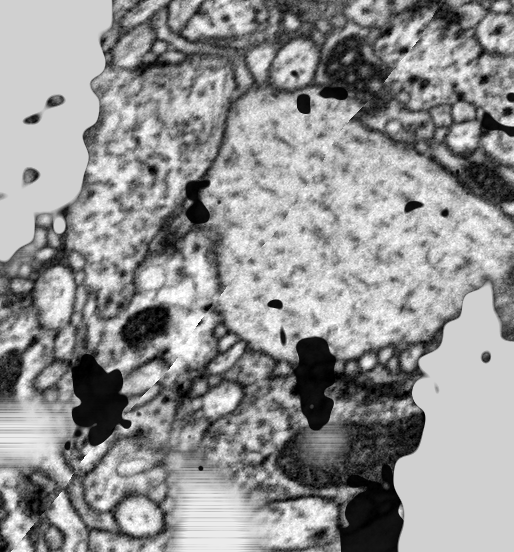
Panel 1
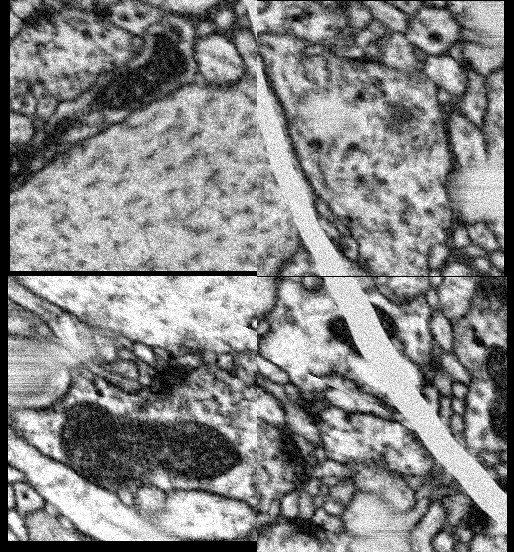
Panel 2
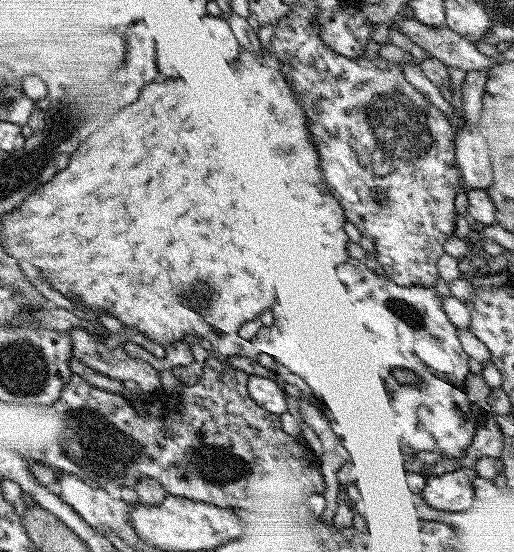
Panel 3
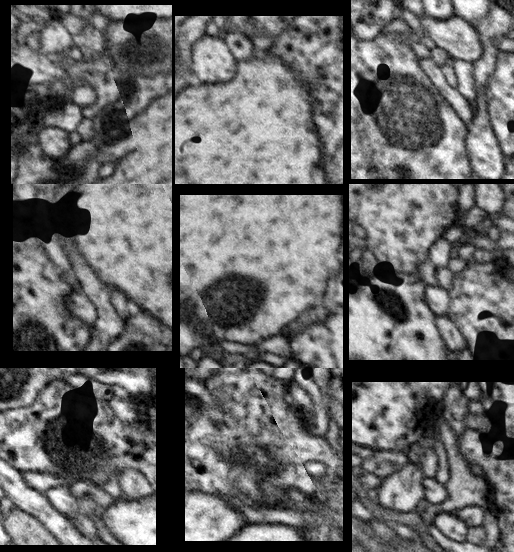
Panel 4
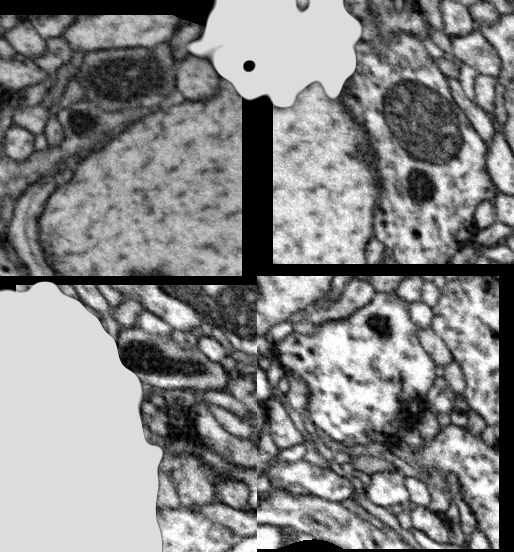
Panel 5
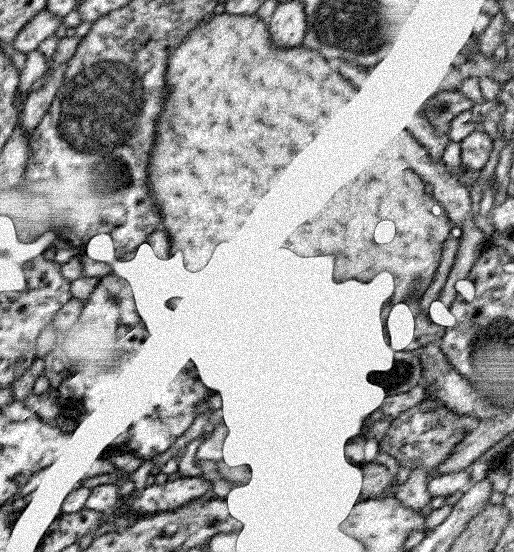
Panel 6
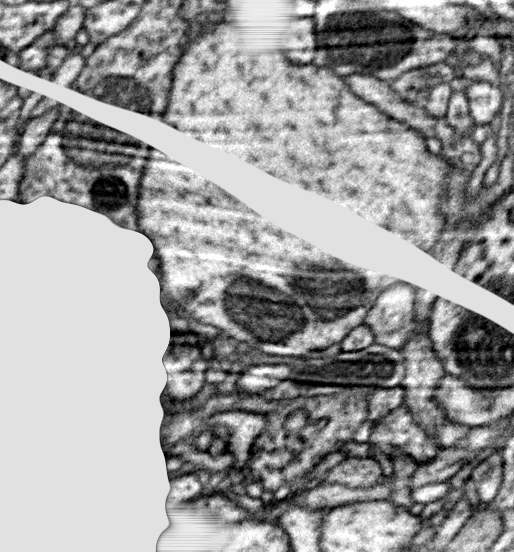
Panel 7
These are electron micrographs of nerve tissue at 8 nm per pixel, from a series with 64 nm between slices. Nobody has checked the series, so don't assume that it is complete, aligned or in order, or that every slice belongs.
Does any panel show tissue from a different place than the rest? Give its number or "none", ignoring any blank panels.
none

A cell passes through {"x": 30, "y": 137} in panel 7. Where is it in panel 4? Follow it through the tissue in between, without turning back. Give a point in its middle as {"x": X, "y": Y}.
{"x": 462, "y": 107}

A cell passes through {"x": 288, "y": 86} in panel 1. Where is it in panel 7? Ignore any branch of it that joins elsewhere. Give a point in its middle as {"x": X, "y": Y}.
{"x": 298, "y": 41}

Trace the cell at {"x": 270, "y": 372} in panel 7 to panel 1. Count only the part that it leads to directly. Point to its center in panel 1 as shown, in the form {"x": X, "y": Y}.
{"x": 219, "y": 401}

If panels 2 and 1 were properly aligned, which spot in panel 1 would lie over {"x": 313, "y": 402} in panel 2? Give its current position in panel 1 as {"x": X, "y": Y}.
{"x": 179, "y": 395}

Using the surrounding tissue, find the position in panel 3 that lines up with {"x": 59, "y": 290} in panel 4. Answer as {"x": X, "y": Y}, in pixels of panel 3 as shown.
{"x": 47, "y": 304}

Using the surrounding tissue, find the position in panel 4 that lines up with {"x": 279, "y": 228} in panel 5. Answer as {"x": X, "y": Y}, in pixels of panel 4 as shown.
{"x": 258, "y": 234}

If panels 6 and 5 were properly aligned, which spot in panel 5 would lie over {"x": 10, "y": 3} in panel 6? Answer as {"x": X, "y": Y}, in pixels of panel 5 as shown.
{"x": 512, "y": 30}

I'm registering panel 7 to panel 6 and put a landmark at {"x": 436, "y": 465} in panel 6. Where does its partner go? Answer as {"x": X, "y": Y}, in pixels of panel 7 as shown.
{"x": 425, "y": 469}

